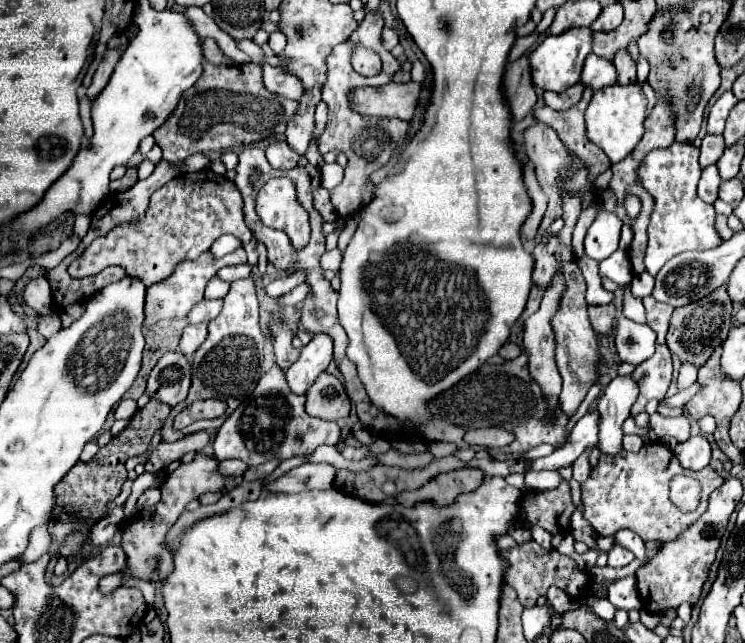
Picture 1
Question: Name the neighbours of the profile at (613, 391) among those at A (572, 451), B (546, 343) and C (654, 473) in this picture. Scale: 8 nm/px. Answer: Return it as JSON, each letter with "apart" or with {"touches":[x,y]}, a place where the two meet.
{"A":{"touches":[598,424]},"B":"apart","C":{"touches":[610,455]}}

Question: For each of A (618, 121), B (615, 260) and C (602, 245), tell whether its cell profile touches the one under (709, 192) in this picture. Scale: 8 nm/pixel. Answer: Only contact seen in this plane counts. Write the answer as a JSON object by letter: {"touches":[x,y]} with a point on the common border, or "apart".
{"A":"apart","B":"apart","C":"apart"}

